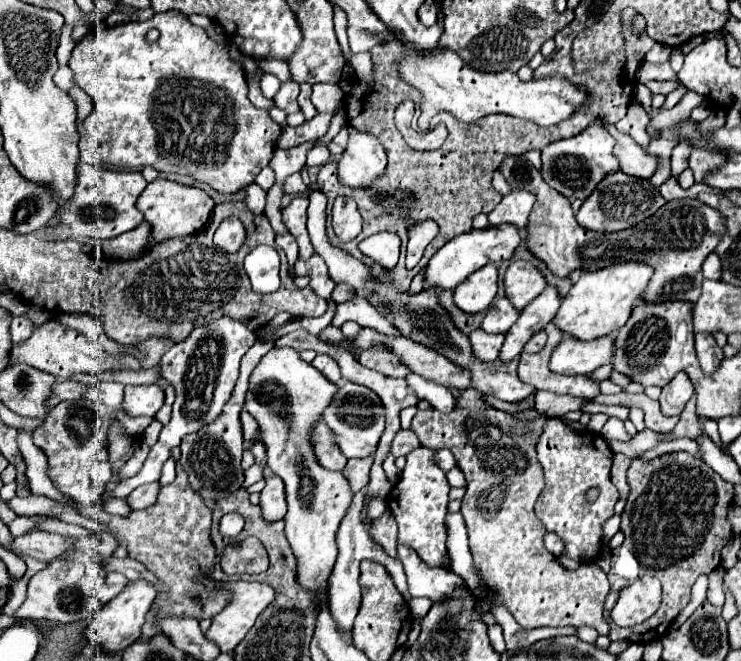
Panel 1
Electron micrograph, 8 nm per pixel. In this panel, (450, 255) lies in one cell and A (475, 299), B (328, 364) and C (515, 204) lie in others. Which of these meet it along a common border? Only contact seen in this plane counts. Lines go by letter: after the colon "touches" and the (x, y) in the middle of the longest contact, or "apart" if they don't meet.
A: touches (473, 272)
B: apart
C: touches (507, 225)

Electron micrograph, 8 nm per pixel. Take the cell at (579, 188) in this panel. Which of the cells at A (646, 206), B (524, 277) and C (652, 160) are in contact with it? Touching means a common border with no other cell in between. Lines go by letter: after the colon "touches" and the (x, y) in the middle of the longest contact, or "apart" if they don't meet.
A: touches (601, 182)
B: apart
C: touches (614, 146)

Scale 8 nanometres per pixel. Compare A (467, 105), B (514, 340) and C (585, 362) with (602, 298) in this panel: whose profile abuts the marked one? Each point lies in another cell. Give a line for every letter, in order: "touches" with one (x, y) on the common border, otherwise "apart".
A: apart
B: touches (557, 310)
C: touches (587, 340)

